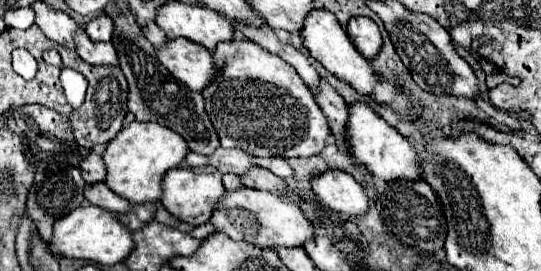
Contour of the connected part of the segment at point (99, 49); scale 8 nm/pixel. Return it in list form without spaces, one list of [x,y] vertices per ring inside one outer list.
[[[79,29],[75,41],[77,41],[77,53],[83,61],[91,65],[119,65],[113,43],[95,43],[87,37],[85,29]]]

